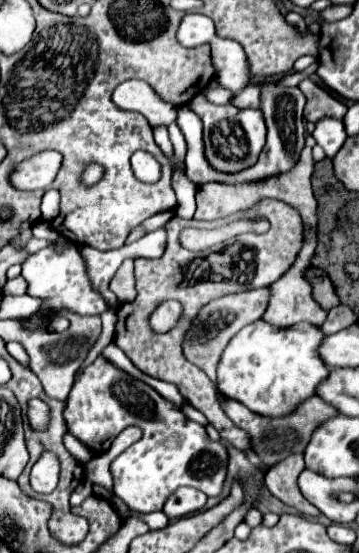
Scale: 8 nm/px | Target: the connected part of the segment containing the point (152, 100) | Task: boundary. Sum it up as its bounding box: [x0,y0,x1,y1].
[112,81,176,127]

